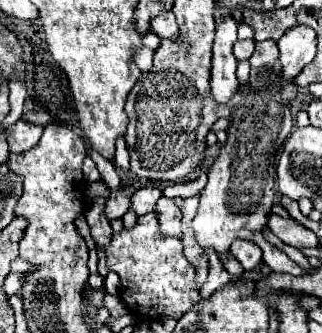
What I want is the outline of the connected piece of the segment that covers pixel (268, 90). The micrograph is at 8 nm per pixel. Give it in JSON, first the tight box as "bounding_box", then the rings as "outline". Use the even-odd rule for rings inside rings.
{"bounding_box":[192,40,304,276],"outline":[[[274,40],[256,42],[256,50],[250,58],[250,78],[242,88],[240,106],[232,114],[228,126],[226,144],[220,148],[218,158],[208,170],[208,184],[200,196],[200,208],[192,220],[196,240],[202,248],[214,248],[218,254],[226,252],[236,238],[258,244],[264,252],[264,262],[272,272],[286,272],[292,276],[304,274],[304,270],[292,262],[282,250],[274,248],[264,236],[266,218],[274,202],[274,180],[278,166],[278,150],[292,132],[290,104],[298,98],[298,86],[294,80],[282,80],[282,64],[278,64],[278,46]]]}

